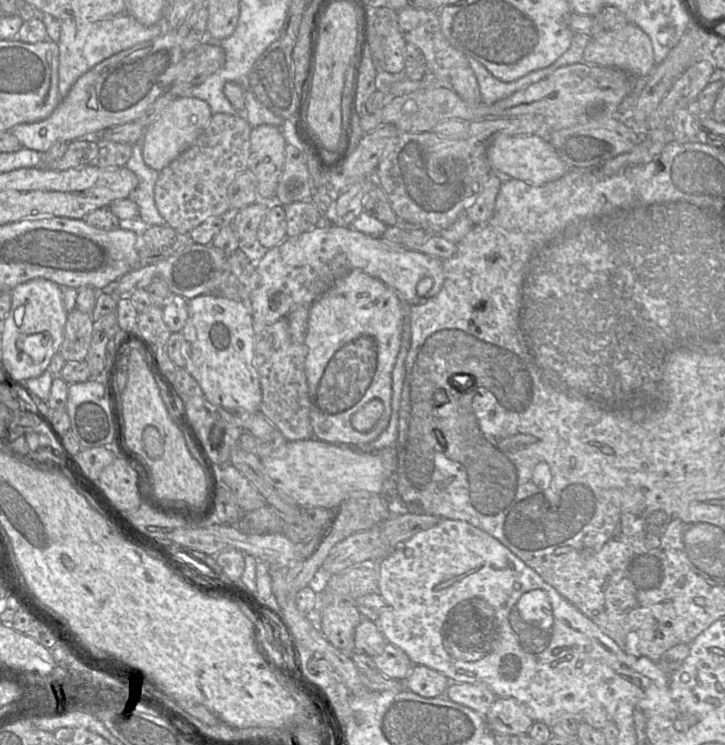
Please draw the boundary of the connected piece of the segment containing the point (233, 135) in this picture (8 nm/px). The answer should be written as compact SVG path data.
M217 113L195 143L158 172L154 200L167 225L182 234L212 216L229 216L228 189L235 177L248 169L252 127L238 114Z

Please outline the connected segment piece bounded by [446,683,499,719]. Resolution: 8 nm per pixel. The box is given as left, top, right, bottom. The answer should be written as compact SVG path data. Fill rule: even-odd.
M455 683L449 686L446 696L452 702L472 709L484 719L493 703L499 698L487 686L470 683Z

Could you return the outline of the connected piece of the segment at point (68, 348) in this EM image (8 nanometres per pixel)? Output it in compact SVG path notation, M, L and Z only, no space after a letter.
M77 308L68 313L64 328L64 341L59 349L66 362L80 362L87 357L93 333L91 315Z

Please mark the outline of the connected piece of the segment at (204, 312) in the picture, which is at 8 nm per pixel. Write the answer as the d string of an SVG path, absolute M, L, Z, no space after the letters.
M213 294L187 300L188 319L181 330L185 369L200 385L205 398L230 413L256 412L262 401L259 374L254 366L255 331L246 303Z

